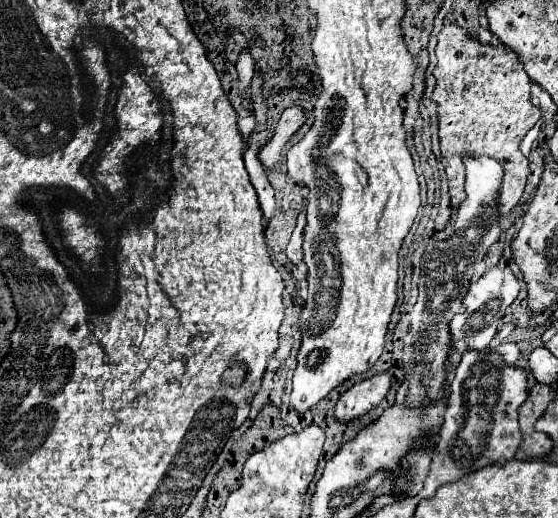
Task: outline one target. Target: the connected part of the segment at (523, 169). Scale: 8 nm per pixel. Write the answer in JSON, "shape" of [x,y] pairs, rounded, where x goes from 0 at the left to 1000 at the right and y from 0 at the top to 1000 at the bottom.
{"shape":[[[796,44],[785,64],[781,114],[785,122],[774,137],[781,149],[774,195],[785,203],[789,299],[806,353],[810,403],[817,403],[835,380],[828,292],[846,288],[849,295],[871,295],[892,307],[903,322],[896,411],[907,415],[928,396],[950,334],[946,307],[932,295],[932,272],[971,226],[968,210],[950,199],[950,153],[939,137],[935,114],[907,87],[867,87],[842,71],[835,56],[806,44]]]}

